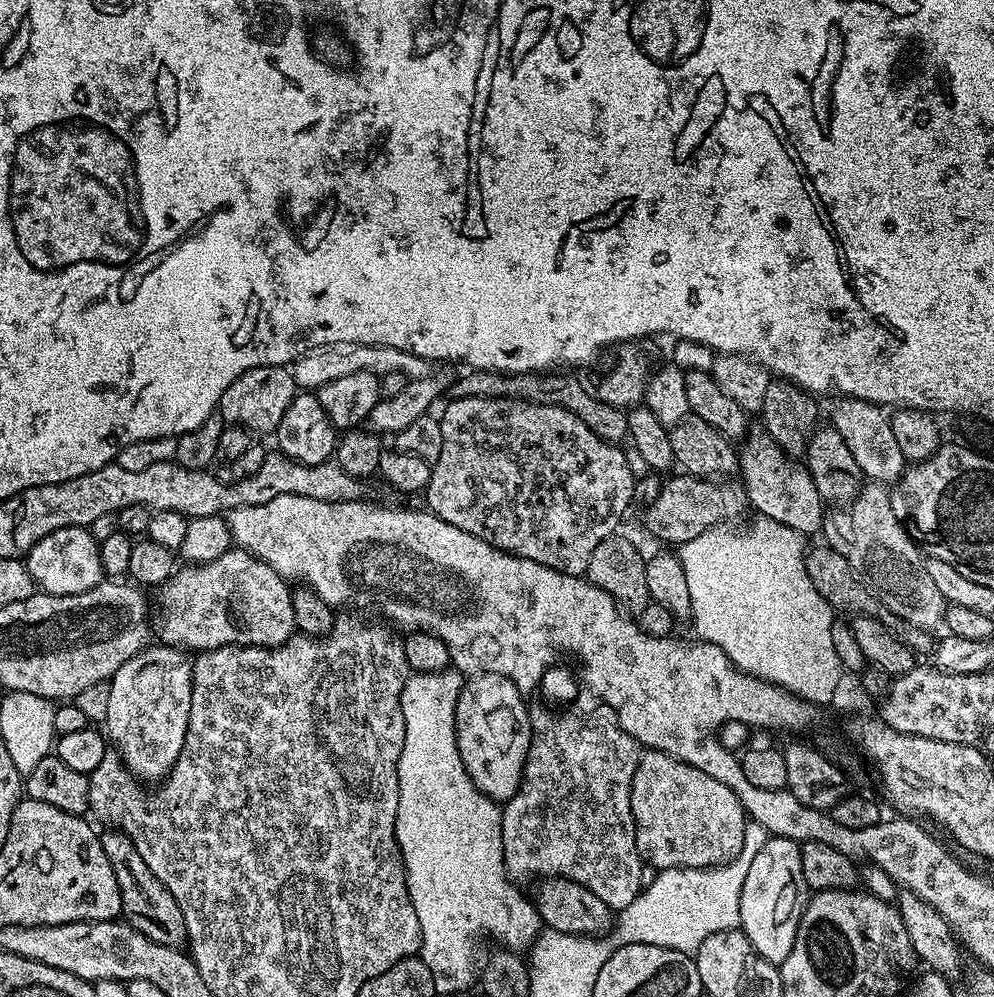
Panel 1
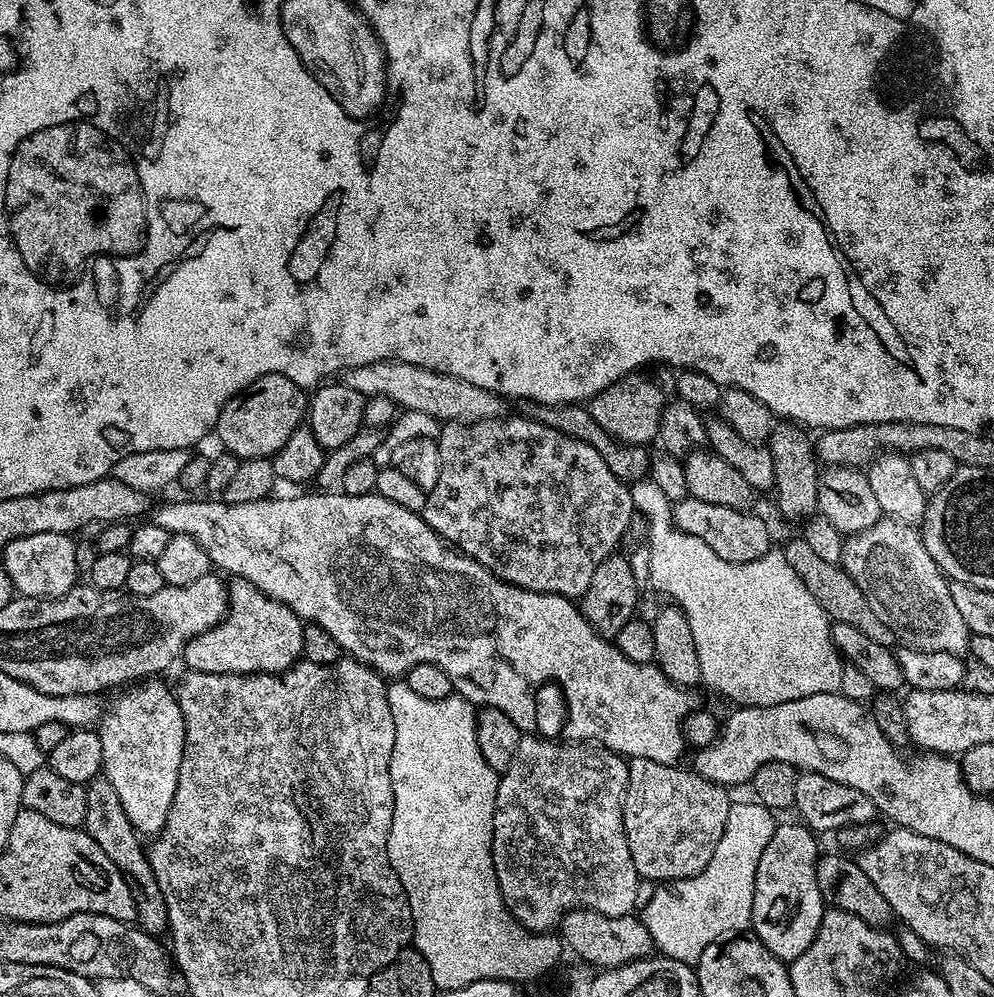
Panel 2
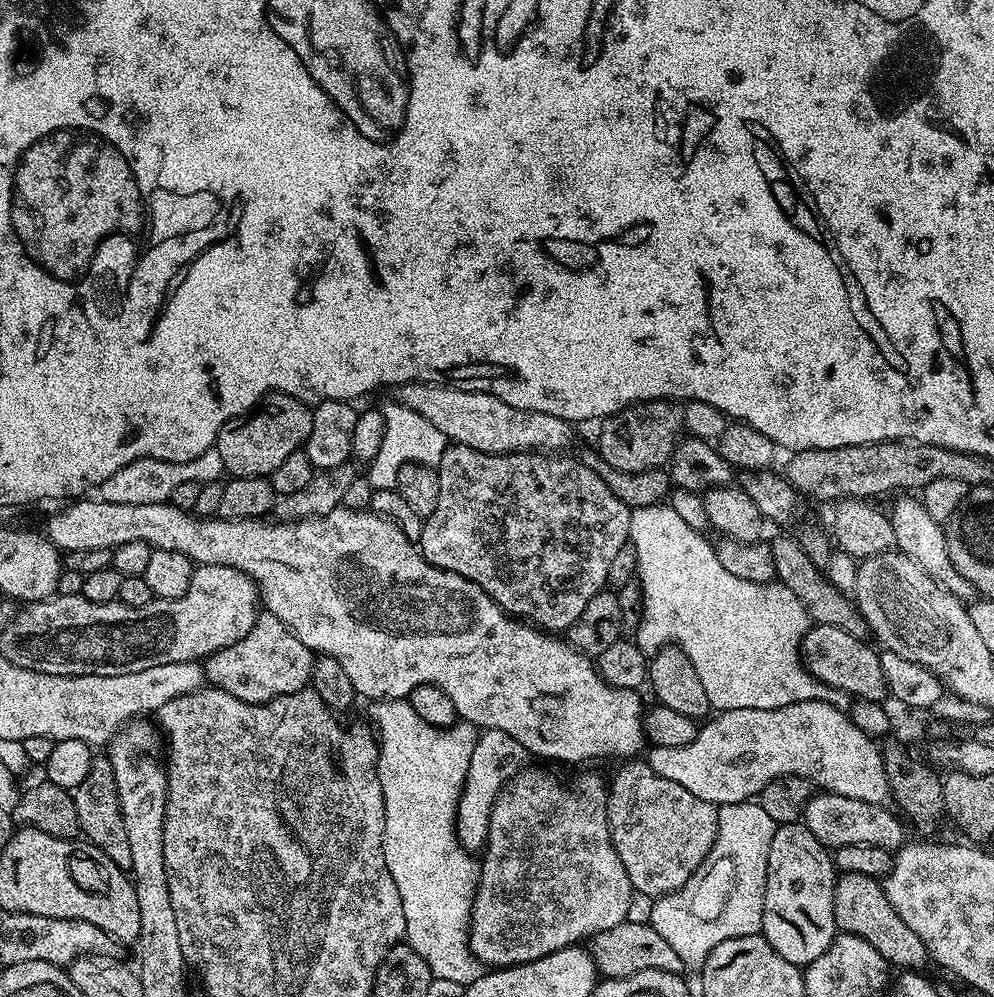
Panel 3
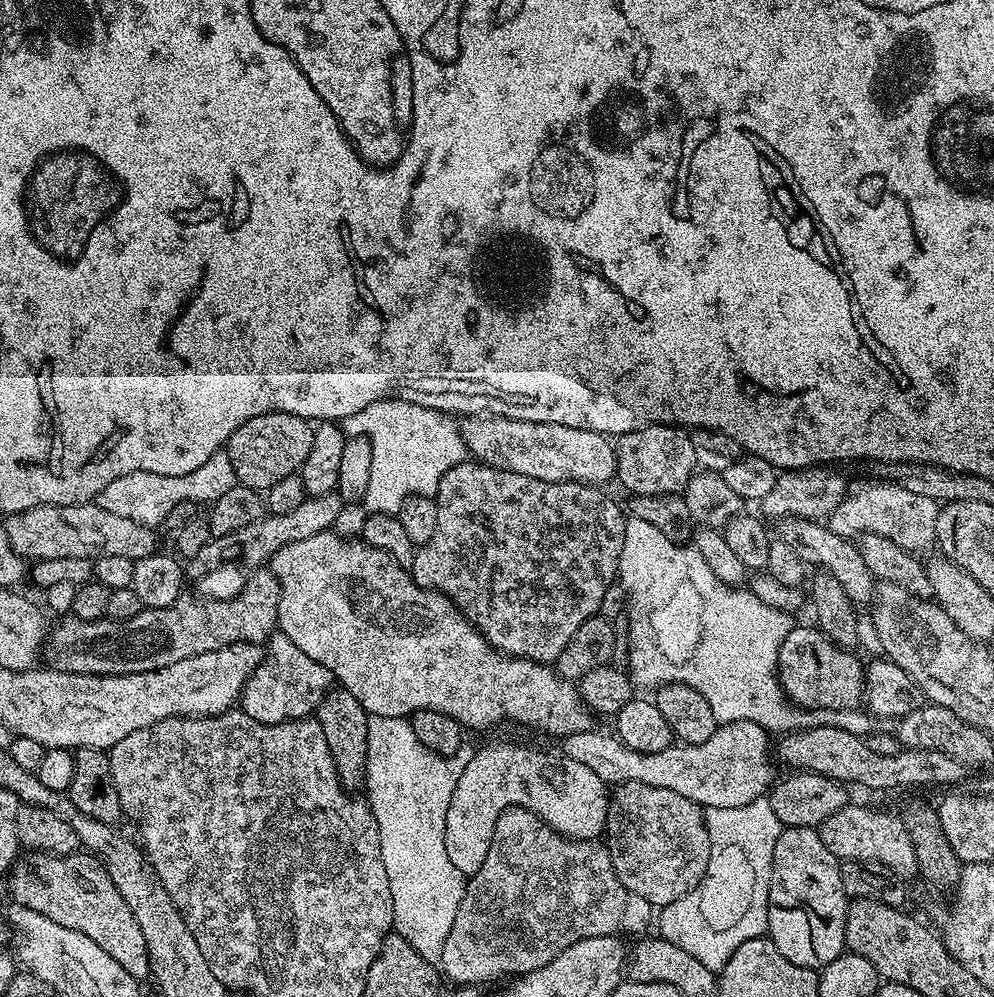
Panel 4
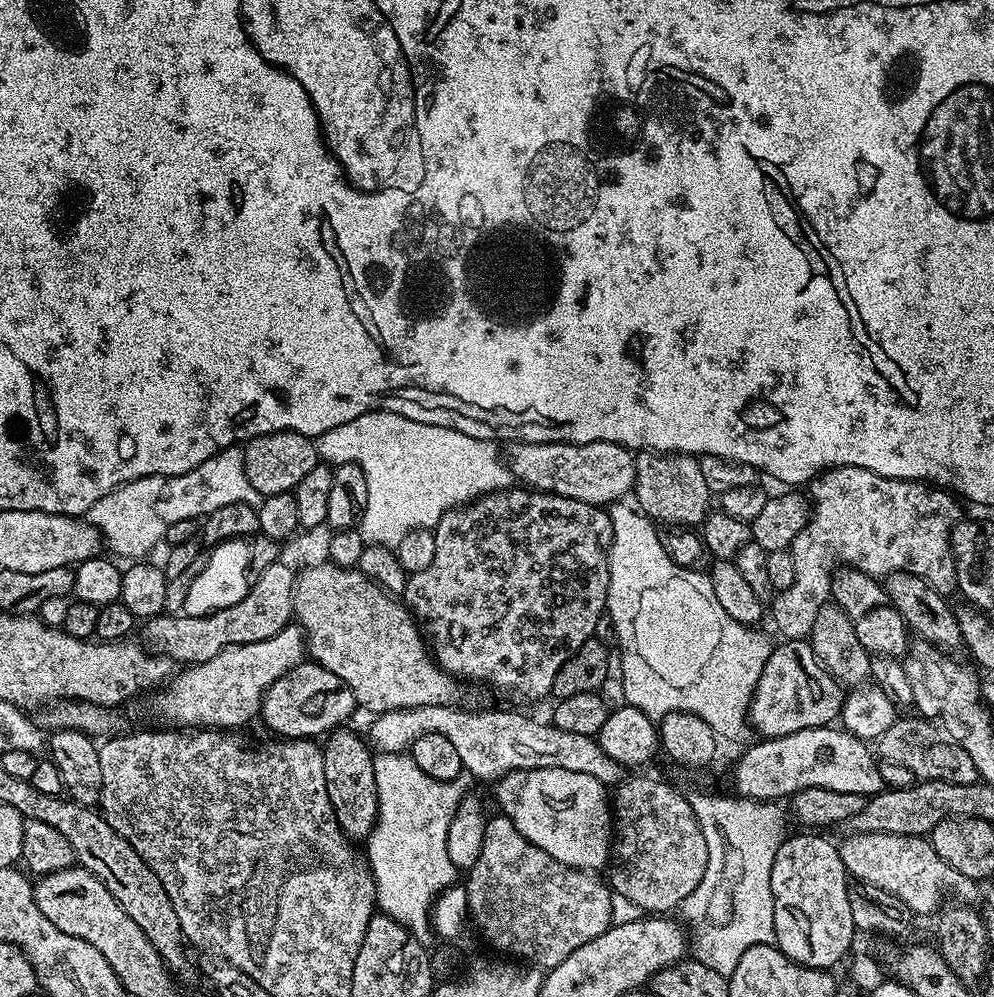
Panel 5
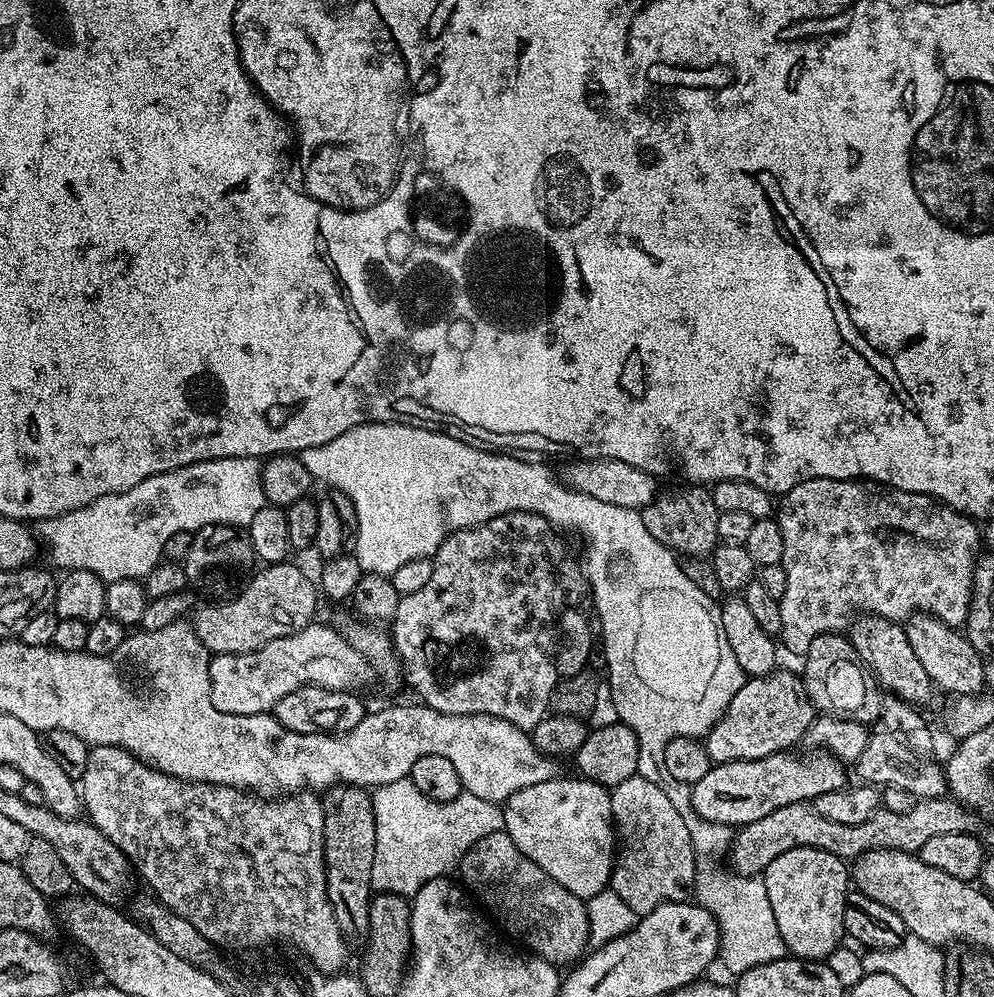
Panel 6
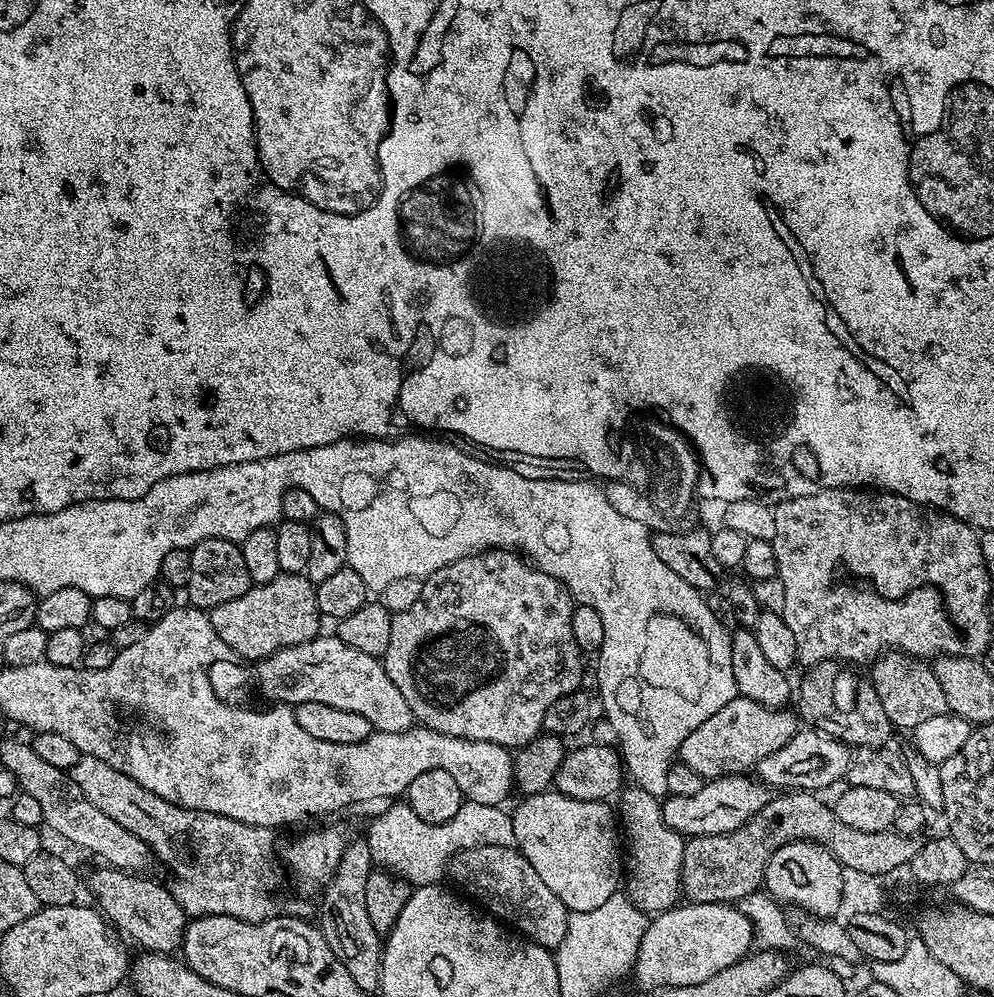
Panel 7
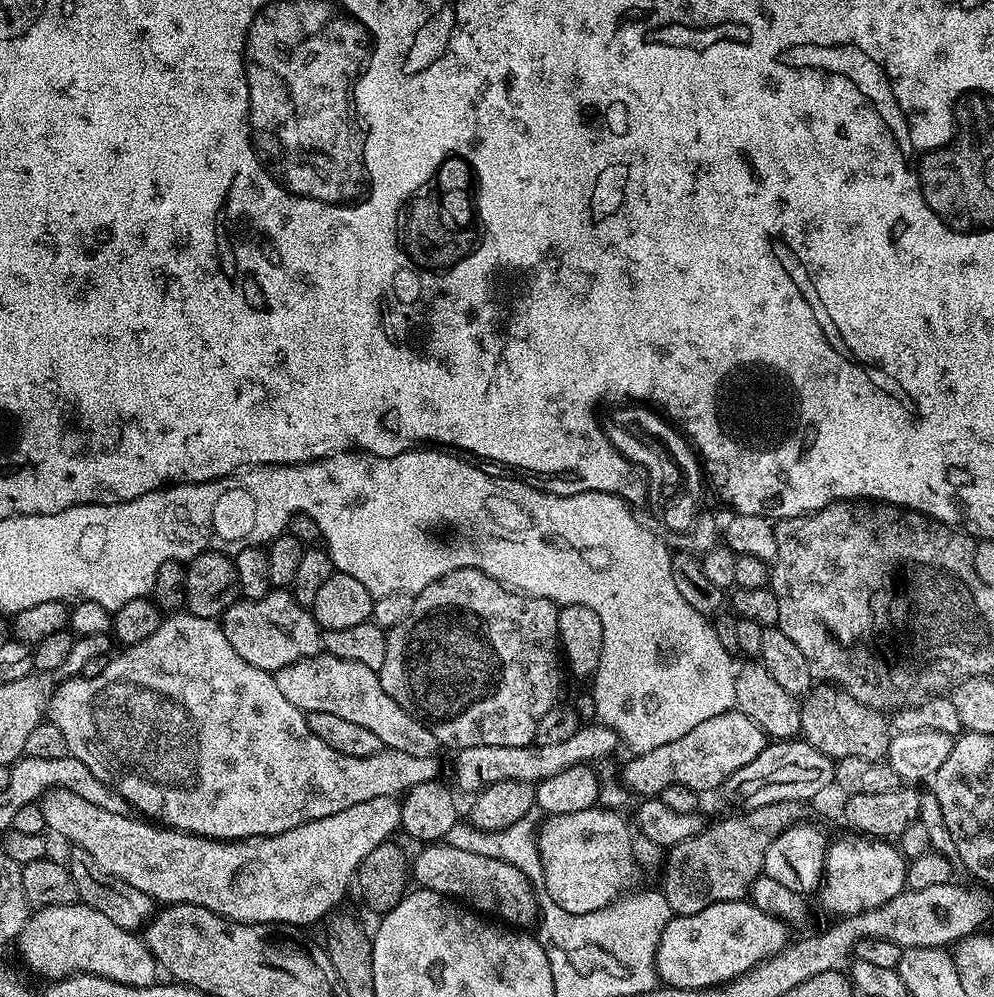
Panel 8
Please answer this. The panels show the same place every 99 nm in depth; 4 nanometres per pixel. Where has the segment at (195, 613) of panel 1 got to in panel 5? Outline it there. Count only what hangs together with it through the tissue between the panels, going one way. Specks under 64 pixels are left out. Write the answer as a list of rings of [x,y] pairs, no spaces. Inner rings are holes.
[[[305,662],[282,674],[282,678],[278,678],[278,682],[266,690],[258,716],[280,738],[306,740],[323,737],[333,728],[347,725],[355,712],[358,712],[358,705],[350,686],[346,686],[338,674],[326,670],[322,665]]]

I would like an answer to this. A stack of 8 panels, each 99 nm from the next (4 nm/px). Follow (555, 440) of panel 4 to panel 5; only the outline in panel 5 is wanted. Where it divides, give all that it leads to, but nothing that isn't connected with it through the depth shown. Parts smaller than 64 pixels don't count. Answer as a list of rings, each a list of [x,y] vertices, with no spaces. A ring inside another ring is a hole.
[[[590,442],[582,444],[525,444],[511,445],[512,453],[507,453],[506,463],[512,469],[513,477],[521,485],[538,492],[549,492],[555,496],[574,498],[591,505],[605,507],[621,501],[624,494],[631,493],[636,483],[635,455],[621,444],[612,442]]]

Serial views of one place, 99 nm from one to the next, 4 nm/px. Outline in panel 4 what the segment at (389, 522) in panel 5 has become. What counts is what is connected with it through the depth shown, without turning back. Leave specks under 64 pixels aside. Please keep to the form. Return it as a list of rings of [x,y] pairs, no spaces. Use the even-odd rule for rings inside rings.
[[[409,400],[370,402],[358,414],[342,422],[345,436],[366,436],[372,443],[374,463],[370,470],[370,490],[362,501],[369,513],[399,513],[404,501],[413,496],[432,496],[448,470],[468,456],[459,427],[447,412],[436,412]]]

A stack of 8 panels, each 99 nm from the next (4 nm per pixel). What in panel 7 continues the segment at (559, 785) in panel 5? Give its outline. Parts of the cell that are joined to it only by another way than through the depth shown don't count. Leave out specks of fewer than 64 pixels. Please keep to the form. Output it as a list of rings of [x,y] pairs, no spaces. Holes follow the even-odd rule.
[[[557,790],[525,796],[519,802],[516,812],[511,813],[515,847],[528,859],[530,866],[534,866],[538,878],[550,886],[551,892],[558,894],[569,913],[591,914],[602,902],[617,895],[616,887],[622,884],[622,840],[618,835],[618,816],[611,803],[579,801]]]

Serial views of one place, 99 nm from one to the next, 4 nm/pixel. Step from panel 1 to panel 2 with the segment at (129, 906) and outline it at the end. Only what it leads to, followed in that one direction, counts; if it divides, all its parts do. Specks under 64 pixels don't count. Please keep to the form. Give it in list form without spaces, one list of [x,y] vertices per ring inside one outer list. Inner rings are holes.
[[[97,778],[87,785],[86,818],[82,825],[84,831],[90,834],[102,846],[102,851],[114,866],[124,875],[124,881],[130,886],[130,894],[134,894],[136,903],[135,923],[143,932],[157,938],[163,937],[169,931],[168,911],[162,898],[162,890],[154,878],[154,870],[148,861],[148,853],[142,843],[139,832],[130,826],[130,818],[126,818],[126,810],[122,810],[122,802],[118,802],[118,794],[114,786],[106,778]]]

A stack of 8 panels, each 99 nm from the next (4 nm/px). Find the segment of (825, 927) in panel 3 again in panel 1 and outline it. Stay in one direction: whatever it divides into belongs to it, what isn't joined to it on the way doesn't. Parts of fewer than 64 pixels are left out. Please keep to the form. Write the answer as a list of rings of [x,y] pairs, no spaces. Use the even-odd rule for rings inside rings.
[[[769,836],[762,850],[754,854],[746,882],[742,882],[739,926],[750,946],[754,946],[756,953],[766,958],[766,962],[777,966],[786,962],[786,954],[790,954],[794,946],[798,922],[809,895],[802,874],[800,844],[790,838]]]

